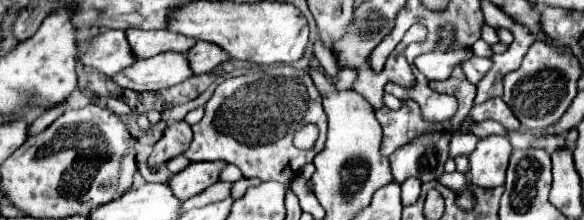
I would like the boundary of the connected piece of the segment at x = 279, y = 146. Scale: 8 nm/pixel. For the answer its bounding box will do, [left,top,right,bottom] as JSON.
[185,64,327,184]

